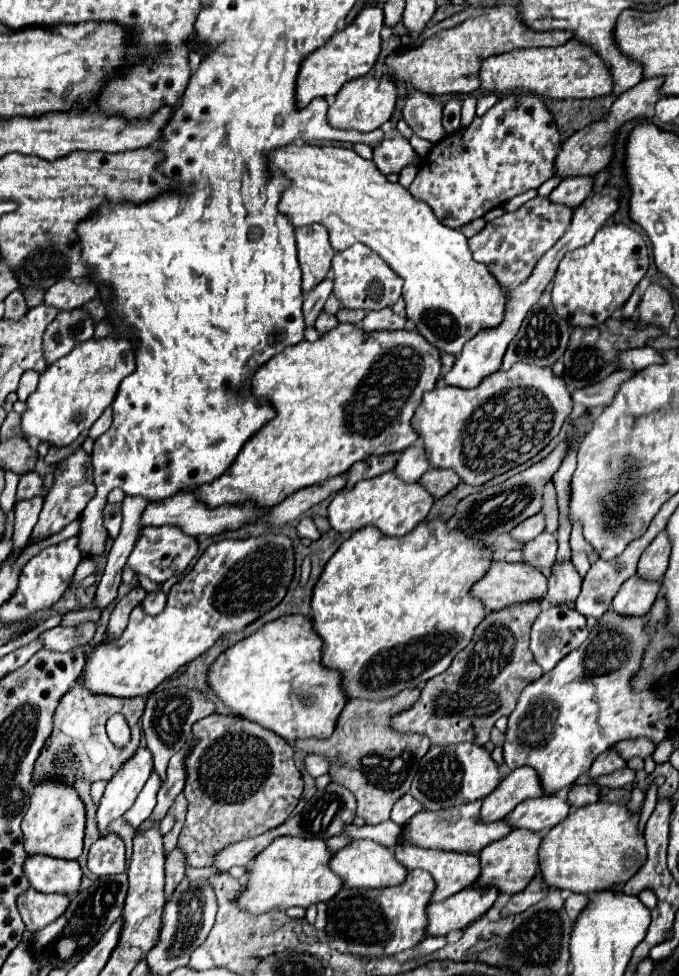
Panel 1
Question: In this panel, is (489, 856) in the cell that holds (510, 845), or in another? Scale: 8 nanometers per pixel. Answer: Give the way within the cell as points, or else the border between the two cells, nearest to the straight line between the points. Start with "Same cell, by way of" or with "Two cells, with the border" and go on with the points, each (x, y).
Same cell, by way of (499, 846)

